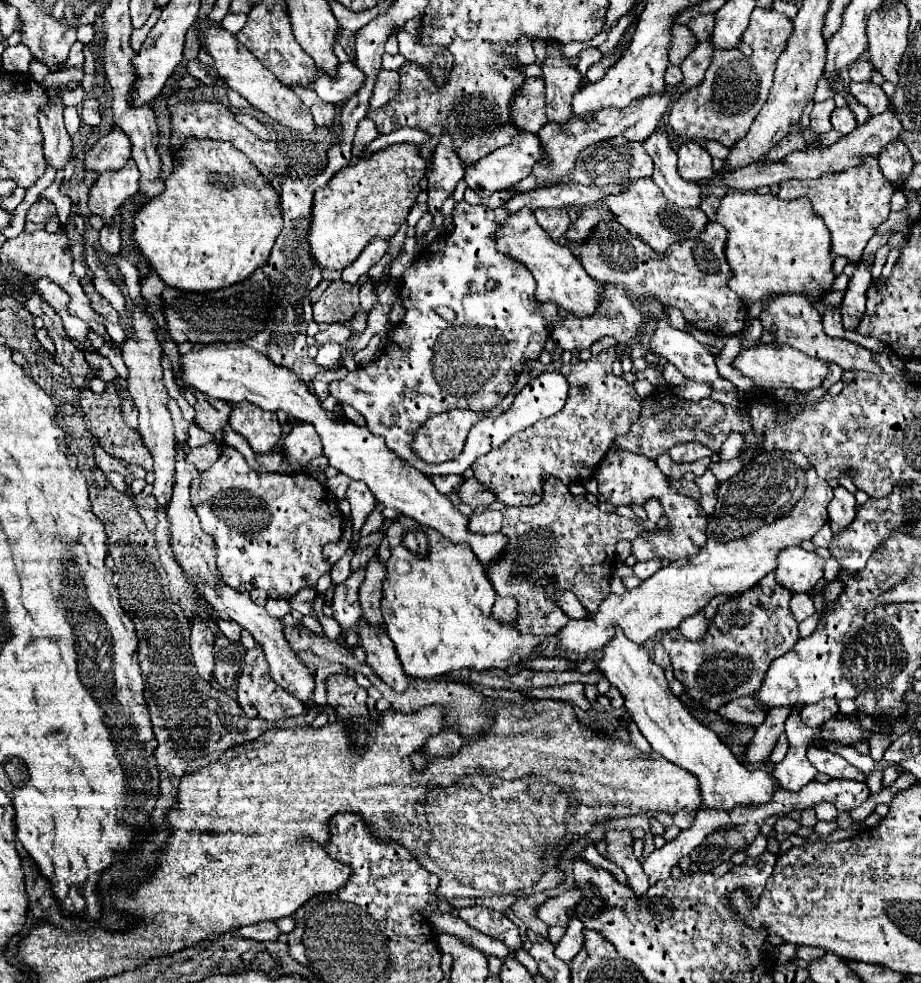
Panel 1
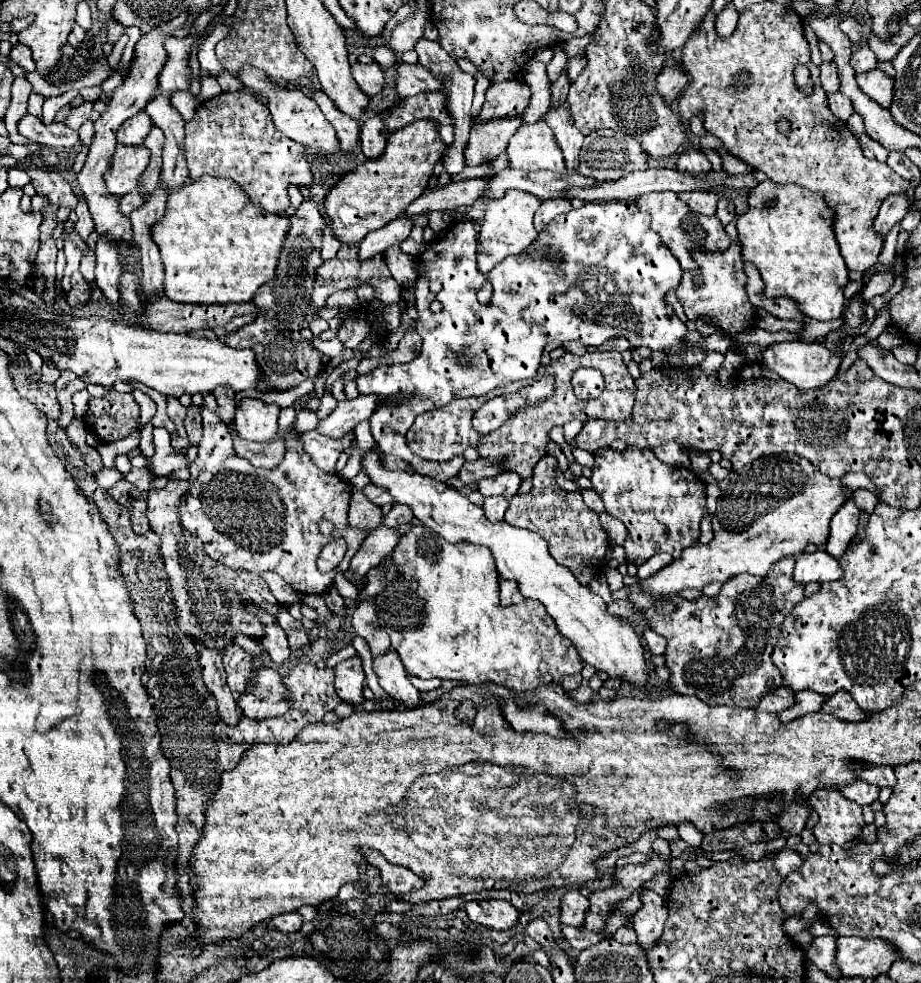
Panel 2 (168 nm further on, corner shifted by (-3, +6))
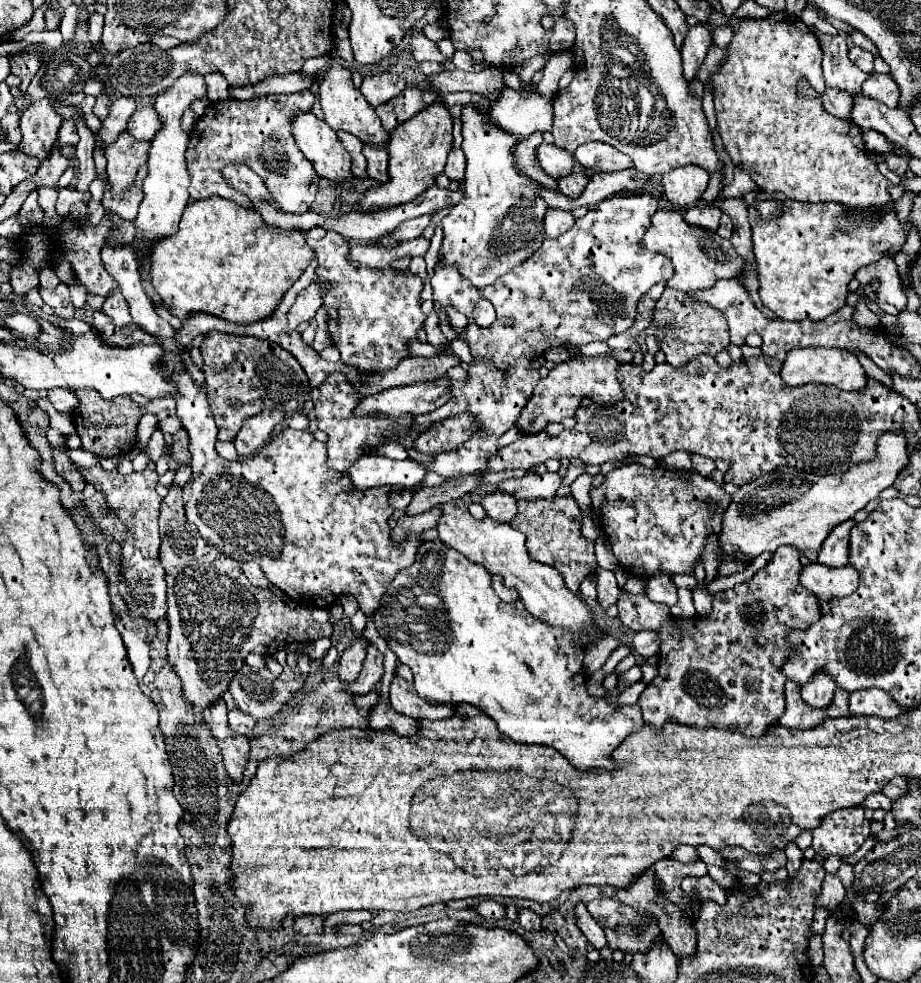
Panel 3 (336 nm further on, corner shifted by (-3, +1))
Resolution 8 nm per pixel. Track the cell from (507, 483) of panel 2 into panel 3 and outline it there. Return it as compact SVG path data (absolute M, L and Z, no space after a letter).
M545 473L545 475L525 475L521 479L505 479L497 485L499 491L513 495L515 499L539 499L539 497L555 497L561 485L561 475Z

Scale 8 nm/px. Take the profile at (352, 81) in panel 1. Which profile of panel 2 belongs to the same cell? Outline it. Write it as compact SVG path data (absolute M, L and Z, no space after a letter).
M355 62L351 64L353 70L353 78L359 84L359 88L367 94L367 96L375 96L383 90L385 86L385 74L381 70L379 64L361 64Z

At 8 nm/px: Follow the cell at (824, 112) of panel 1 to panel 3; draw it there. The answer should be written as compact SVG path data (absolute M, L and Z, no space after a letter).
M817 31L823 49L823 77L829 87L839 91L847 91L851 97L861 93L861 83L867 79L865 73L859 71L847 57L847 43L841 35L829 37Z

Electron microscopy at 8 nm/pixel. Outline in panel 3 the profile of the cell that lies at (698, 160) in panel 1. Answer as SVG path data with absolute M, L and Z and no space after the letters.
M697 165L677 167L663 175L665 197L679 207L689 207L695 201L699 201L703 191L707 189L707 183L709 183L707 171Z

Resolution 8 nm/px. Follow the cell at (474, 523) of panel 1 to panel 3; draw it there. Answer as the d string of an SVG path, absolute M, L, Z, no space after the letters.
M491 493L491 495L485 495L485 499L481 501L487 517L499 521L499 523L509 523L511 517L515 515L517 507L515 507L515 499L509 495L509 493Z

